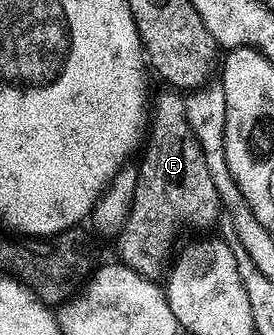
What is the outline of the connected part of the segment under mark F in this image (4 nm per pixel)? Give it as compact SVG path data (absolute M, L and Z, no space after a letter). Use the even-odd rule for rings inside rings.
M165 88L154 102L152 99L151 121L144 146L145 155L139 158L134 203L116 241L124 265L145 278L157 280L160 274L162 277L171 258L171 251L165 247L165 238L175 238L179 232L173 226L173 218L185 214L189 206L201 206L201 214L219 214L223 207L221 197L215 192L215 184L211 184L211 176L207 173L203 148L199 148L199 140L195 140L195 132L191 132L191 124L187 122L185 98L178 91Z

